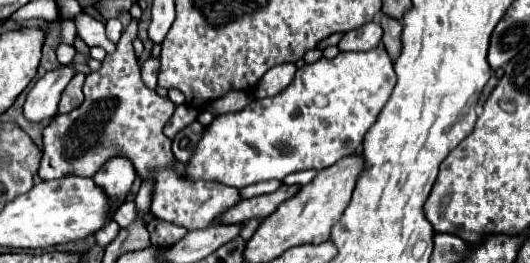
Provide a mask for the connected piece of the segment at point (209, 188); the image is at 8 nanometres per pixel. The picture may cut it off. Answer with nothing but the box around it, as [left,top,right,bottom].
[38,19,240,231]

